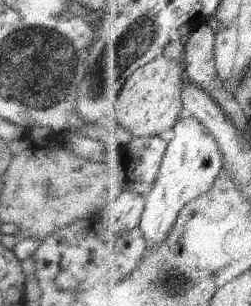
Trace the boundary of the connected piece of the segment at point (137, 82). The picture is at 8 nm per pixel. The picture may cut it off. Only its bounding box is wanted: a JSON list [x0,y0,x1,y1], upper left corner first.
[116,55,186,138]

